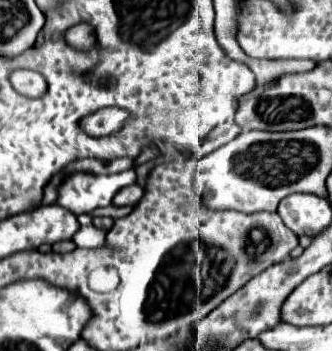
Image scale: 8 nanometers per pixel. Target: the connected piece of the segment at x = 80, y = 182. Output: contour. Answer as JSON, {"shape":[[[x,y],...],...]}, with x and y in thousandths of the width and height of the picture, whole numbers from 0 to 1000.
{"shape":[[[404,481],[349,493],[349,499],[229,493],[187,521],[175,584],[217,601],[223,613],[277,607],[289,590],[325,590],[337,578],[337,561],[367,533],[386,533],[404,521],[410,521]]]}

